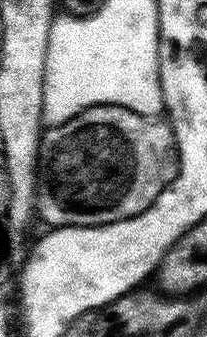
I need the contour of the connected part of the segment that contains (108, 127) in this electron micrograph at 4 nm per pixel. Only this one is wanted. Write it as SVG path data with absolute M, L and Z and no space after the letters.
M91 106L61 126L43 131L38 218L52 228L121 222L150 208L177 173L176 137L167 121L147 118L125 106Z

